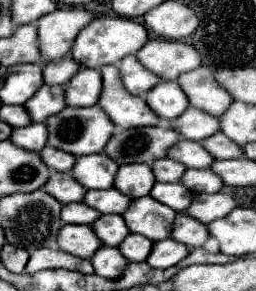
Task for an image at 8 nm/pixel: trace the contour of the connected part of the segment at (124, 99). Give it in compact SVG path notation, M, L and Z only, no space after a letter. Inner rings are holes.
M115 65L101 67L103 73L103 91L99 105L109 115L109 119L123 129L157 125L159 117L145 105L143 97L135 97L127 93L125 85L121 85L121 75Z

